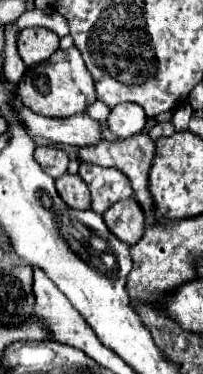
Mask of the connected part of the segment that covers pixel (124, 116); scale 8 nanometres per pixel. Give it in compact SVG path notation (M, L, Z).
M118 104L108 116L108 128L118 138L130 138L142 132L146 124L146 114L138 104Z

